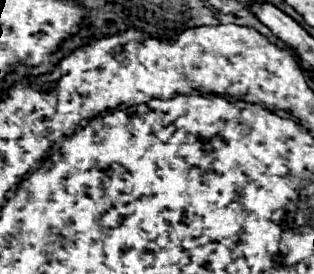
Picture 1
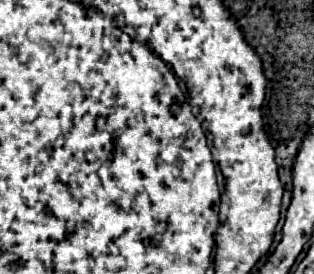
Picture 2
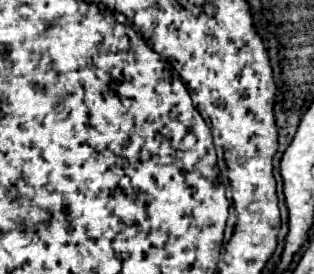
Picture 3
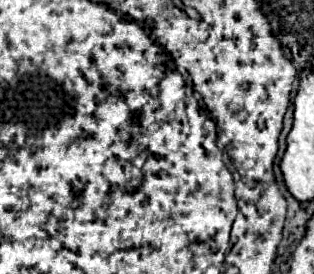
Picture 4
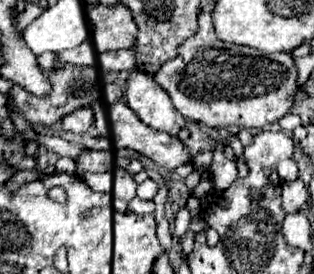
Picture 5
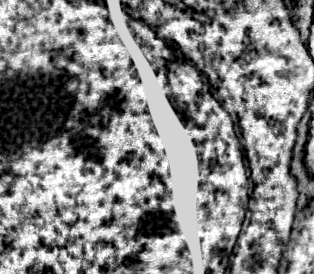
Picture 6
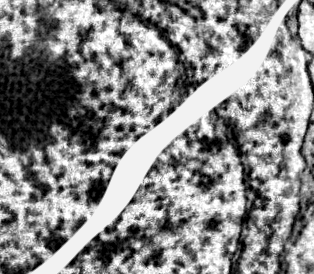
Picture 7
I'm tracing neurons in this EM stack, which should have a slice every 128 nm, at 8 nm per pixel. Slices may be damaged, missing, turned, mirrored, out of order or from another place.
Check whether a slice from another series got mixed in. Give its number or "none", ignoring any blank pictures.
5

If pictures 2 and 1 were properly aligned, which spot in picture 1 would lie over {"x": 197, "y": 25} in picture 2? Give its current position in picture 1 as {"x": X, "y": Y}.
{"x": 55, "y": 76}

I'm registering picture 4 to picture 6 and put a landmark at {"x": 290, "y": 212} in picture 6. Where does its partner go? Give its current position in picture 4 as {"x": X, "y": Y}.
{"x": 283, "y": 214}

